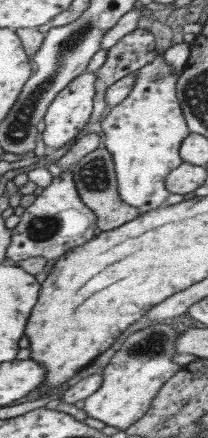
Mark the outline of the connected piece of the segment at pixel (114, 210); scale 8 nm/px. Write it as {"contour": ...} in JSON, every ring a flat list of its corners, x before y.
{"contour":[[96,148,80,158,72,165,70,174,79,199,82,199,83,205,86,205,95,214,96,227,102,232,115,229,140,214,137,208,132,208,120,199,111,154,105,148]]}

